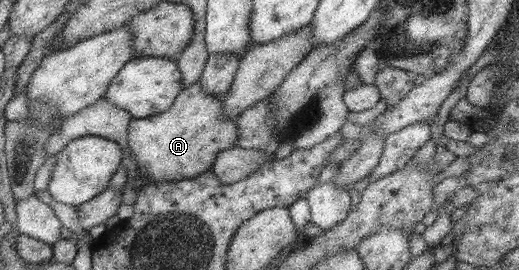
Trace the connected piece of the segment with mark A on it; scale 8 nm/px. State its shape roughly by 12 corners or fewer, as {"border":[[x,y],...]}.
{"border":[[183,87],[132,118],[128,145],[146,181],[192,179],[237,145],[226,92]]}

